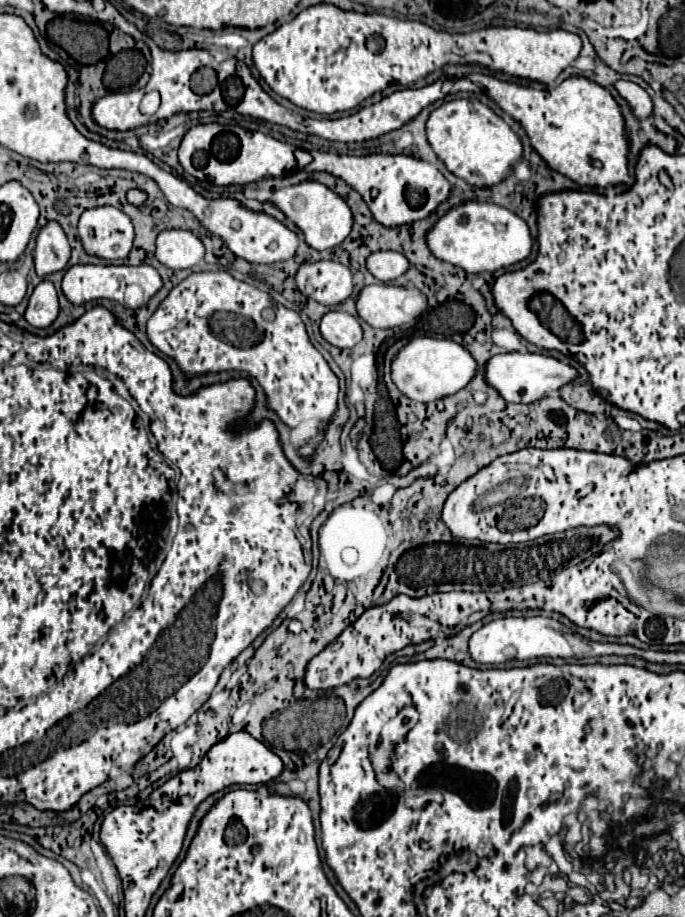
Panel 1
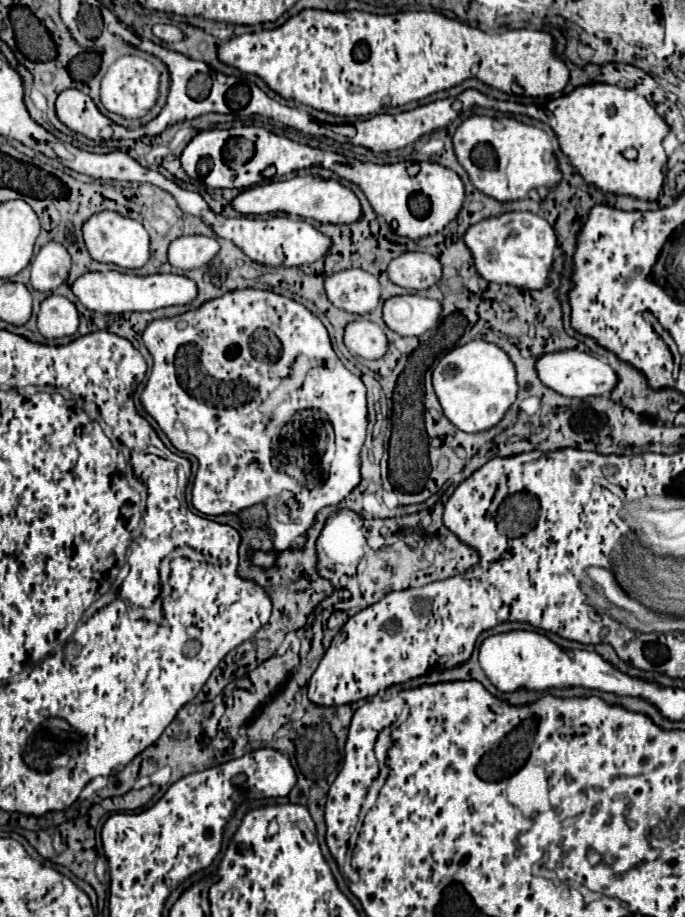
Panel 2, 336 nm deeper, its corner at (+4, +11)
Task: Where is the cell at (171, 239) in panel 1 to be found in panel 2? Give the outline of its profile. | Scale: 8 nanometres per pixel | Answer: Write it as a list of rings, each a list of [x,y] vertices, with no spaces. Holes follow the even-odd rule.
[[[206,235],[178,237],[168,247],[168,261],[170,265],[186,271],[186,269],[206,265],[210,259],[214,259],[218,249],[220,245],[214,237],[206,237]]]

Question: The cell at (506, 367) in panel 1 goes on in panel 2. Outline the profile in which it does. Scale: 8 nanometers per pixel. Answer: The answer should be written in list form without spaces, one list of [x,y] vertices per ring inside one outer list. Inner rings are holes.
[[[566,349],[566,351],[554,351],[544,353],[536,359],[536,373],[548,389],[564,395],[564,397],[590,397],[590,395],[610,395],[610,391],[616,385],[616,373],[614,369],[588,353],[582,353],[578,349]]]

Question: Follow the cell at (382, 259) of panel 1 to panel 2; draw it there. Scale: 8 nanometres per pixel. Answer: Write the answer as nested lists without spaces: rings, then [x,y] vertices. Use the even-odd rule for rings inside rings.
[[[420,251],[402,253],[388,265],[388,277],[392,283],[406,289],[428,289],[442,275],[442,265],[436,257]]]

